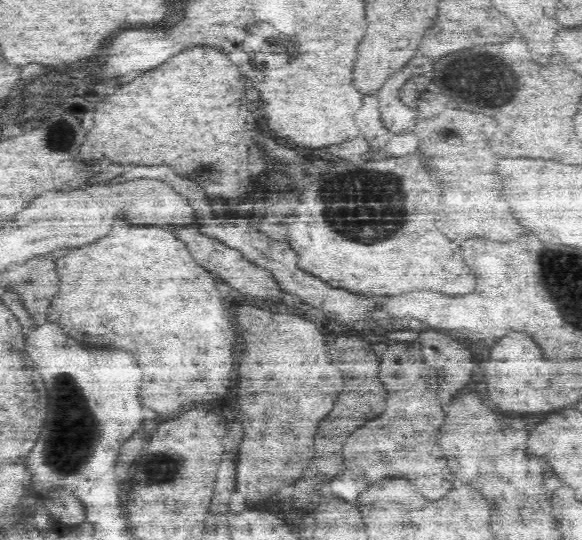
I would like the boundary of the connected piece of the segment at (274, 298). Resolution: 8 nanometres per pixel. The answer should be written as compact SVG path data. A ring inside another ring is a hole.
M186 228L180 232L180 238L188 244L192 256L196 258L196 262L200 262L206 270L210 272L216 272L219 274L232 288L238 288L242 294L248 294L248 296L256 296L256 298L262 298L262 300L268 300L268 302L274 302L278 304L278 294L284 289L280 287L278 281L271 270L260 267L254 263L254 261L248 260L240 250L219 242L218 240L212 240L208 236L202 236L202 233L194 228Z

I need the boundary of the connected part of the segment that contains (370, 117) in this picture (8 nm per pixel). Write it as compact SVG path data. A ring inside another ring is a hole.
M372 92L364 94L362 108L356 114L356 126L360 128L360 134L366 136L366 140L369 142L369 150L372 150L372 152L386 150L391 131L382 122L380 100L378 100L376 94L372 94Z

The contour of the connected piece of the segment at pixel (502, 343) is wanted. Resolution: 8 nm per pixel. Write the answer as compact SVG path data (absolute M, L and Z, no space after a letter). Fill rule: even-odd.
M512 332L504 338L500 338L494 346L492 346L492 360L508 360L518 362L518 360L536 360L540 358L540 348L534 344L534 340L526 334L526 332Z

